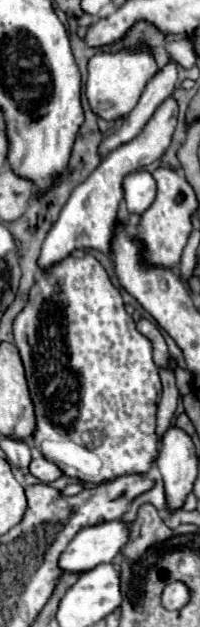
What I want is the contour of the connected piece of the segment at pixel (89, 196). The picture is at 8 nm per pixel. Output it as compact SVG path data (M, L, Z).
M173 97L165 99L165 103L161 103L161 107L157 107L157 111L149 119L149 123L143 127L143 131L133 141L123 143L121 147L117 147L117 151L111 151L101 161L101 165L89 175L89 179L75 187L75 191L69 197L69 201L65 203L57 223L49 229L49 235L45 237L45 243L43 243L39 261L37 261L41 271L49 271L49 267L67 259L73 253L73 249L99 249L101 253L107 251L107 255L109 255L113 223L117 219L119 201L123 199L123 179L125 179L125 175L145 169L147 165L151 165L153 161L159 161L163 157L163 153L167 151L167 147L171 143L171 135L175 131L177 117L179 117L177 103L173 103Z

